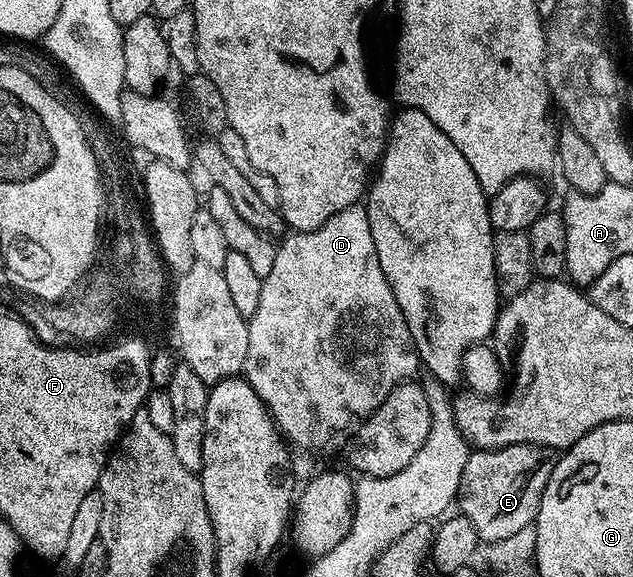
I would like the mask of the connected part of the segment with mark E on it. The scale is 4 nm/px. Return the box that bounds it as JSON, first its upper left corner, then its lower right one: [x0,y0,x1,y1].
[456,444,556,544]

